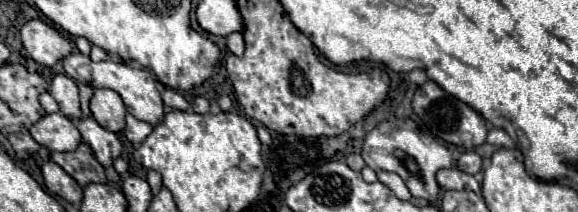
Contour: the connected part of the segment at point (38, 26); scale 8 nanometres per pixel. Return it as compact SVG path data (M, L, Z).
M31 20L21 28L21 42L29 56L43 66L53 66L71 54L71 44L43 20Z

